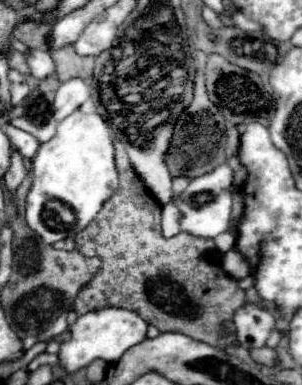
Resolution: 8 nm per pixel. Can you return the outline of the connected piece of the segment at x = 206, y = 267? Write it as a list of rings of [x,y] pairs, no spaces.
[[[116,141],[114,147],[120,189],[106,201],[98,217],[74,237],[84,257],[102,259],[94,279],[76,295],[76,315],[80,317],[110,305],[126,307],[148,319],[148,323],[156,325],[162,333],[184,333],[220,349],[236,343],[234,335],[222,333],[222,323],[230,321],[234,311],[244,305],[244,291],[236,287],[236,281],[228,277],[220,265],[208,261],[208,251],[214,251],[214,241],[190,233],[164,239],[158,201],[144,189],[142,181],[132,171],[124,145]]]

